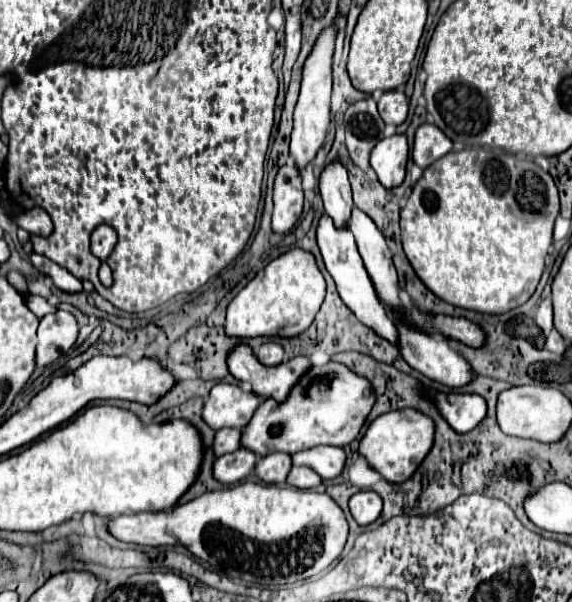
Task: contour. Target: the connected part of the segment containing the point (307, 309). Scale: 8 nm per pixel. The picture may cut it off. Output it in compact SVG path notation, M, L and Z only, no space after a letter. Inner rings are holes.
M299 247L273 259L257 273L229 303L225 333L227 337L297 337L315 319L325 299L325 279L309 251Z

